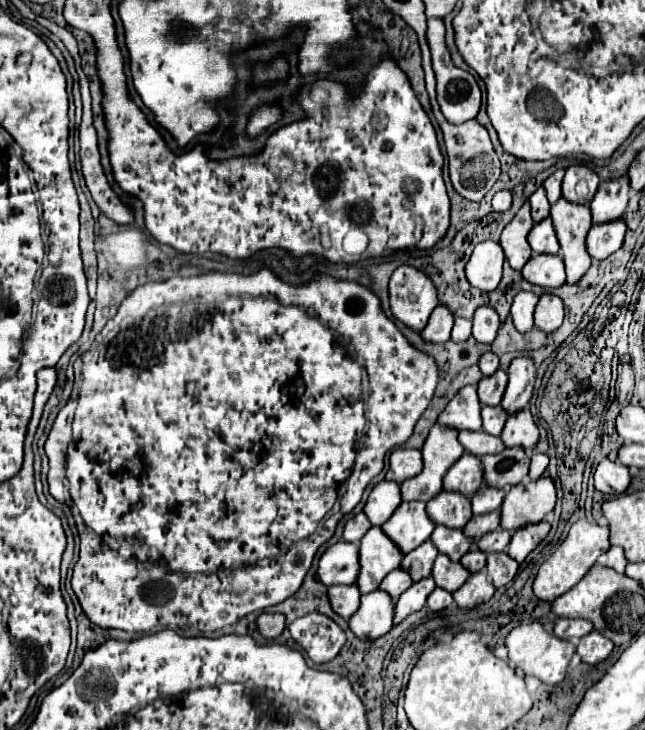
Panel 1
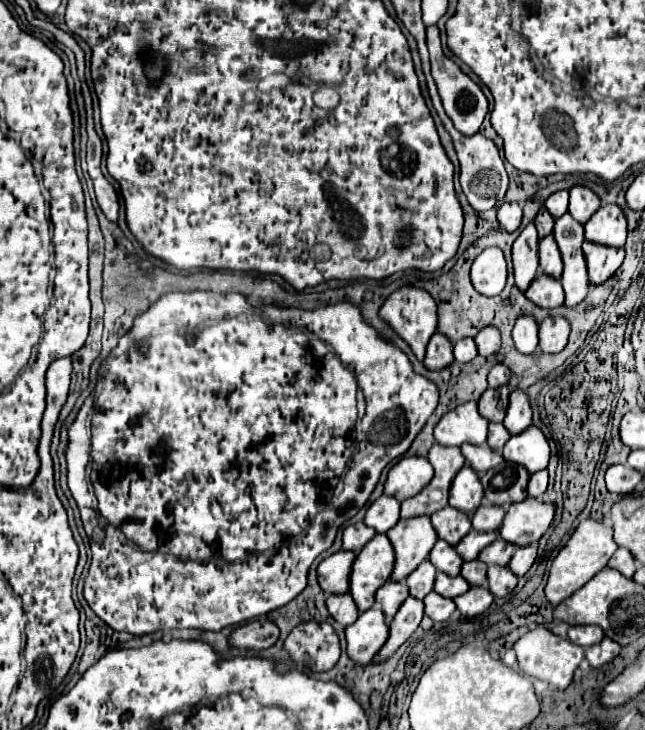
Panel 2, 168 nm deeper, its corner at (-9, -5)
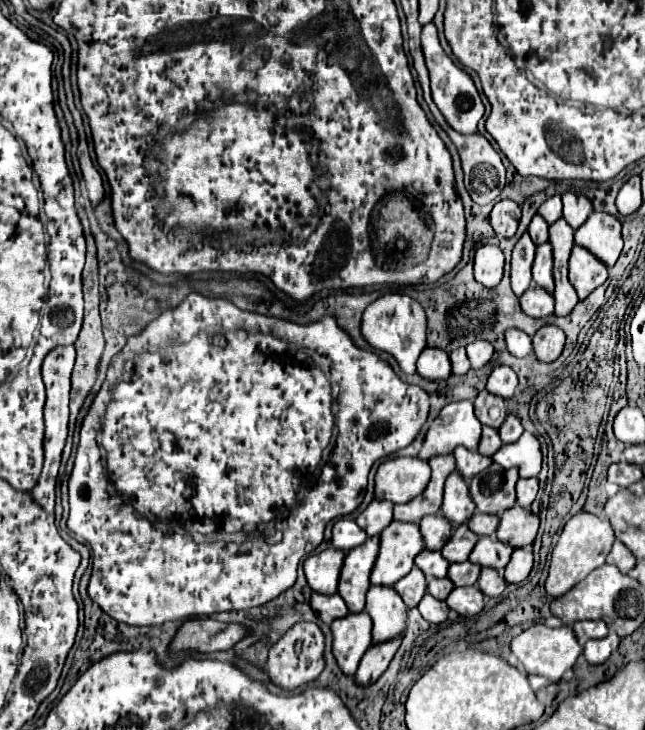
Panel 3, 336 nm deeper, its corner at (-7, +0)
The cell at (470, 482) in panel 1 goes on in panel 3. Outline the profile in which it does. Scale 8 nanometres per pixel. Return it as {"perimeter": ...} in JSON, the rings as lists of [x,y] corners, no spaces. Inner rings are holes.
{"perimeter":[[[454,471],[450,473],[450,477],[446,479],[444,485],[444,503],[442,503],[442,515],[454,525],[462,525],[466,523],[472,515],[474,515],[474,501],[470,499],[468,493],[468,485],[466,481]]]}

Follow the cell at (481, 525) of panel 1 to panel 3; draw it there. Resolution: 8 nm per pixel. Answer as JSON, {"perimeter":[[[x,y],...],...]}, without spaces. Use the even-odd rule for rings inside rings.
{"perimeter":[[[460,525],[454,529],[452,537],[448,539],[448,543],[442,547],[442,557],[448,561],[448,563],[462,563],[462,561],[468,561],[468,555],[470,551],[474,549],[478,537],[466,527],[466,525]]]}

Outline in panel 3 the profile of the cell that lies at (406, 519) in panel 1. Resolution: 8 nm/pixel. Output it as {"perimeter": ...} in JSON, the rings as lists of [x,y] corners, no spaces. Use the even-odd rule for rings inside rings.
{"perimeter":[[[392,521],[380,533],[380,551],[370,575],[370,583],[392,587],[410,573],[418,551],[422,551],[422,535],[418,525]]]}

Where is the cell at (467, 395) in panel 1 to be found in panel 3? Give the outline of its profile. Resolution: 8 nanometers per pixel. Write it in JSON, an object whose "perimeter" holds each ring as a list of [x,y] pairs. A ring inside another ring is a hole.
{"perimeter":[[[472,401],[448,403],[430,425],[418,459],[428,461],[434,455],[448,455],[458,445],[476,449],[482,433],[482,423],[476,421]]]}

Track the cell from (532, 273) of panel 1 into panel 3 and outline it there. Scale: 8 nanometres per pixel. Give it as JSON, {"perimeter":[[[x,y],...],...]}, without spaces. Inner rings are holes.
{"perimeter":[[[532,285],[520,297],[520,305],[522,305],[522,311],[534,319],[554,313],[554,297],[550,293],[546,293],[544,289],[540,289],[538,285]]]}

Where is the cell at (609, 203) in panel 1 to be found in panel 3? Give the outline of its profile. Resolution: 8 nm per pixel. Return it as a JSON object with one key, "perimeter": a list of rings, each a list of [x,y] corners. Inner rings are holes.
{"perimeter":[[[592,213],[586,223],[574,233],[574,243],[588,249],[606,267],[612,267],[622,251],[620,221],[608,213]]]}

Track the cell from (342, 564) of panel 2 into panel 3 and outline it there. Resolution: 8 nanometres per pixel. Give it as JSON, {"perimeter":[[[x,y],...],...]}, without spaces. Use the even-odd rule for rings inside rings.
{"perimeter":[[[326,549],[318,555],[310,555],[304,561],[304,573],[306,581],[312,591],[334,595],[338,589],[338,577],[344,561],[344,551],[340,549]]]}

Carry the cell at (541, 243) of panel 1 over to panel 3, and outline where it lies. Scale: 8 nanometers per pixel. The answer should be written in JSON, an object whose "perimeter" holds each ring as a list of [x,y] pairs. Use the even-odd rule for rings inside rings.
{"perimeter":[[[548,243],[536,249],[536,259],[532,265],[532,281],[538,287],[544,287],[548,293],[554,293],[554,277],[552,277],[552,247]]]}

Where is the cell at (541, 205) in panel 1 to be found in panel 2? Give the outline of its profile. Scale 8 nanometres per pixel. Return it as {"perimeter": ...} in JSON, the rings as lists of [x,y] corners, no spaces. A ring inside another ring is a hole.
{"perimeter":[[[540,208],[538,216],[534,218],[534,224],[536,224],[538,236],[540,236],[540,238],[544,238],[544,236],[552,234],[552,228],[554,228],[554,218],[552,218],[552,214],[550,214],[546,208]]]}

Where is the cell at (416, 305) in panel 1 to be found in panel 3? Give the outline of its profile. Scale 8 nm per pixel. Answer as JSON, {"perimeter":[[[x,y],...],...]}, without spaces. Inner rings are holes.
{"perimeter":[[[386,293],[378,297],[372,305],[366,307],[362,315],[360,333],[370,347],[390,353],[406,375],[414,375],[416,359],[426,347],[426,315],[424,309],[418,305],[418,301],[398,293]]]}

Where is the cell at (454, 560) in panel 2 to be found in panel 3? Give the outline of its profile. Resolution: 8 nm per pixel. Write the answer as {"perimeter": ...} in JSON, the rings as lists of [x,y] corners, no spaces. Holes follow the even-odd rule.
{"perimeter":[[[420,551],[414,559],[414,565],[426,575],[426,579],[430,577],[446,577],[446,571],[448,571],[448,561],[440,555],[440,551]]]}

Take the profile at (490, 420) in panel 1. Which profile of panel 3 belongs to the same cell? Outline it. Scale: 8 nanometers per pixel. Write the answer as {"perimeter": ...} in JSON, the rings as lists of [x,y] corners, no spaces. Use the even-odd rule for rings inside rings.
{"perimeter":[[[484,427],[482,429],[482,439],[480,439],[480,445],[478,445],[478,453],[486,455],[486,457],[492,457],[498,449],[500,449],[502,441],[498,437],[498,431],[490,429],[490,427]]]}

